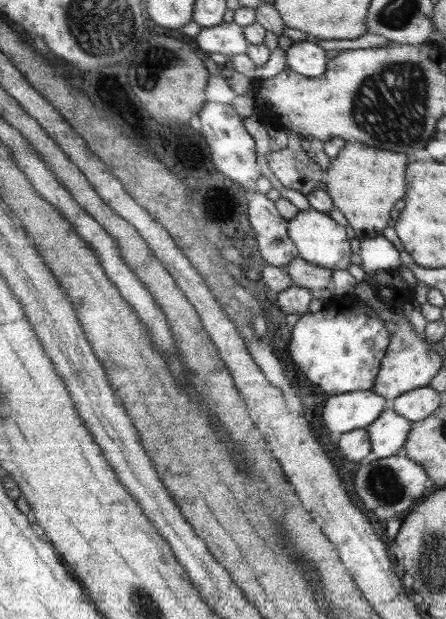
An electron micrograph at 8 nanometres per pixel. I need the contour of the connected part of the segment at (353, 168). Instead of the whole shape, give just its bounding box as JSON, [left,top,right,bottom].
[323,141,406,240]

